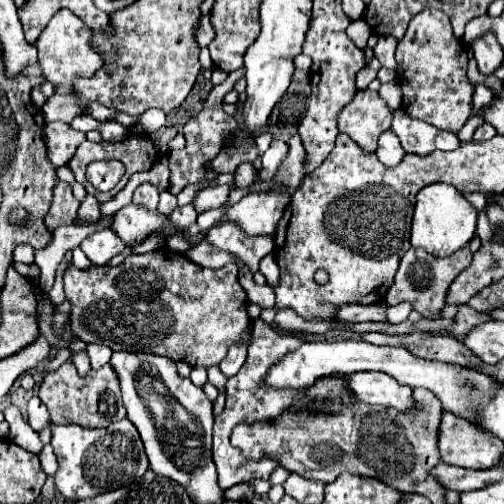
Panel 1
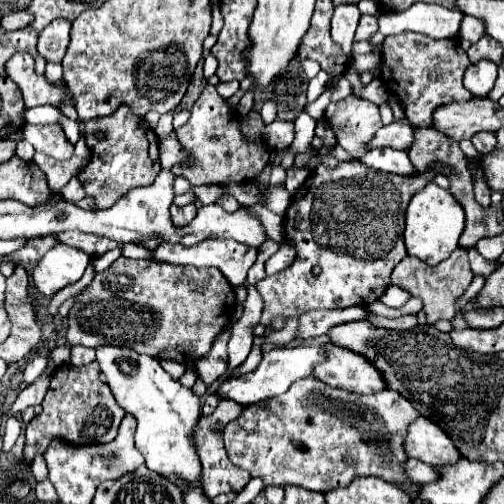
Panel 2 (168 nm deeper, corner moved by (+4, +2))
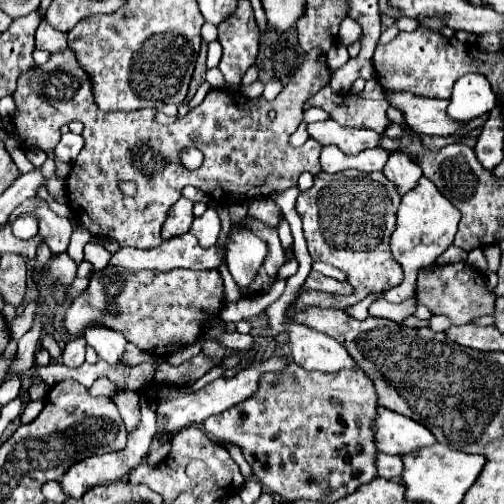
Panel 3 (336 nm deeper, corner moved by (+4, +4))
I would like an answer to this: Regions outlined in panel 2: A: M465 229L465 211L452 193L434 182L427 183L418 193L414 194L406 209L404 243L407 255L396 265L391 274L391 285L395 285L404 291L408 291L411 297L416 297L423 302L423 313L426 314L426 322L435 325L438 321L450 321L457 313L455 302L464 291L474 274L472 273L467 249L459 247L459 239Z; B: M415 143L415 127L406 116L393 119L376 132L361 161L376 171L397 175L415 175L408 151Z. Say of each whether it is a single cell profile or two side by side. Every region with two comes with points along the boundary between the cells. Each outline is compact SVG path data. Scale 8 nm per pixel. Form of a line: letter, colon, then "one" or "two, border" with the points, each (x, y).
A: two, border (458, 245), (445, 259), (432, 265), (416, 256), (407, 255)
B: two, border (369, 149), (392, 146), (406, 152)

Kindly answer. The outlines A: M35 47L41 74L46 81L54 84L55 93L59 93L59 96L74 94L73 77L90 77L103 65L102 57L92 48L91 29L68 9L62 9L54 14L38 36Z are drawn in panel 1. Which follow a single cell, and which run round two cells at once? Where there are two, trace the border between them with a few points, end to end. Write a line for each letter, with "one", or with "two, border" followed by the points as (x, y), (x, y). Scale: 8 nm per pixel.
A: one

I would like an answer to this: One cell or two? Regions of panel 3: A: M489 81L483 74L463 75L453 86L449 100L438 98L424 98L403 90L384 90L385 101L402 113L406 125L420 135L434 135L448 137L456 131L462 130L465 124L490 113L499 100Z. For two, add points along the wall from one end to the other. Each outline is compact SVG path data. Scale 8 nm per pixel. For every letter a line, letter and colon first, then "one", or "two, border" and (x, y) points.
A: two, border (449, 100), (445, 111), (447, 116), (453, 121), (464, 124)

